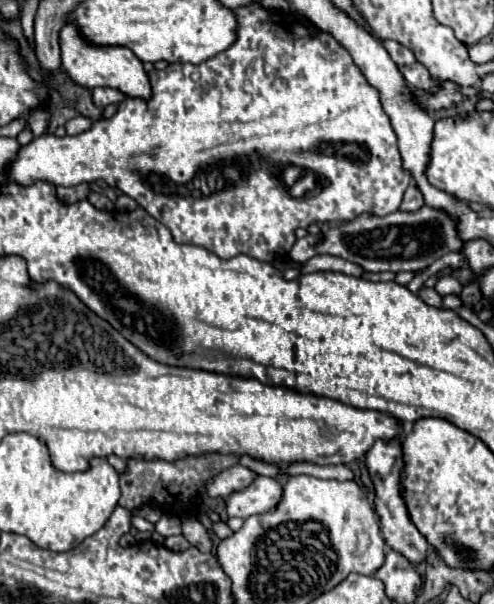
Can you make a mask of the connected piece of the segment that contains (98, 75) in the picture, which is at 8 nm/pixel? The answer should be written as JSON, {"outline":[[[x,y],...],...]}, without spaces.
{"outline":[[[65,25],[59,33],[61,37],[61,61],[63,69],[69,73],[69,77],[87,87],[111,87],[121,91],[125,97],[137,97],[143,101],[151,99],[151,83],[143,69],[143,63],[135,57],[135,53],[127,47],[95,47],[89,45],[77,31],[75,25]]]}

